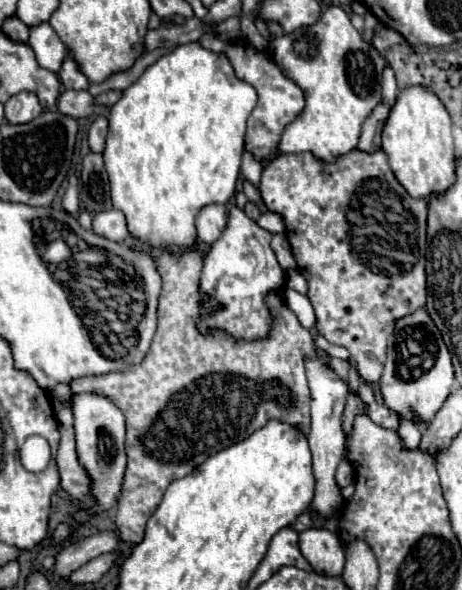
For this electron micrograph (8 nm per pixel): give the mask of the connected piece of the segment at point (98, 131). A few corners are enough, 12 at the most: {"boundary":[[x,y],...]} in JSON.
{"boundary":[[100,117],[88,131],[90,151],[104,151],[108,119]]}

